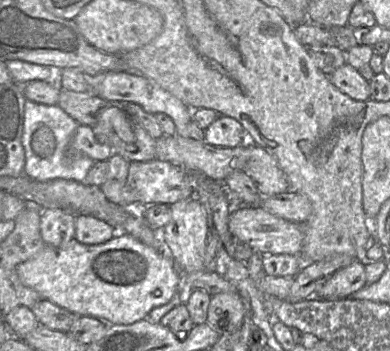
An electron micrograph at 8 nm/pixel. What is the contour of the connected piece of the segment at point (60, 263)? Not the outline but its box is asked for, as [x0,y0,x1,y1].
[16,233,181,325]

